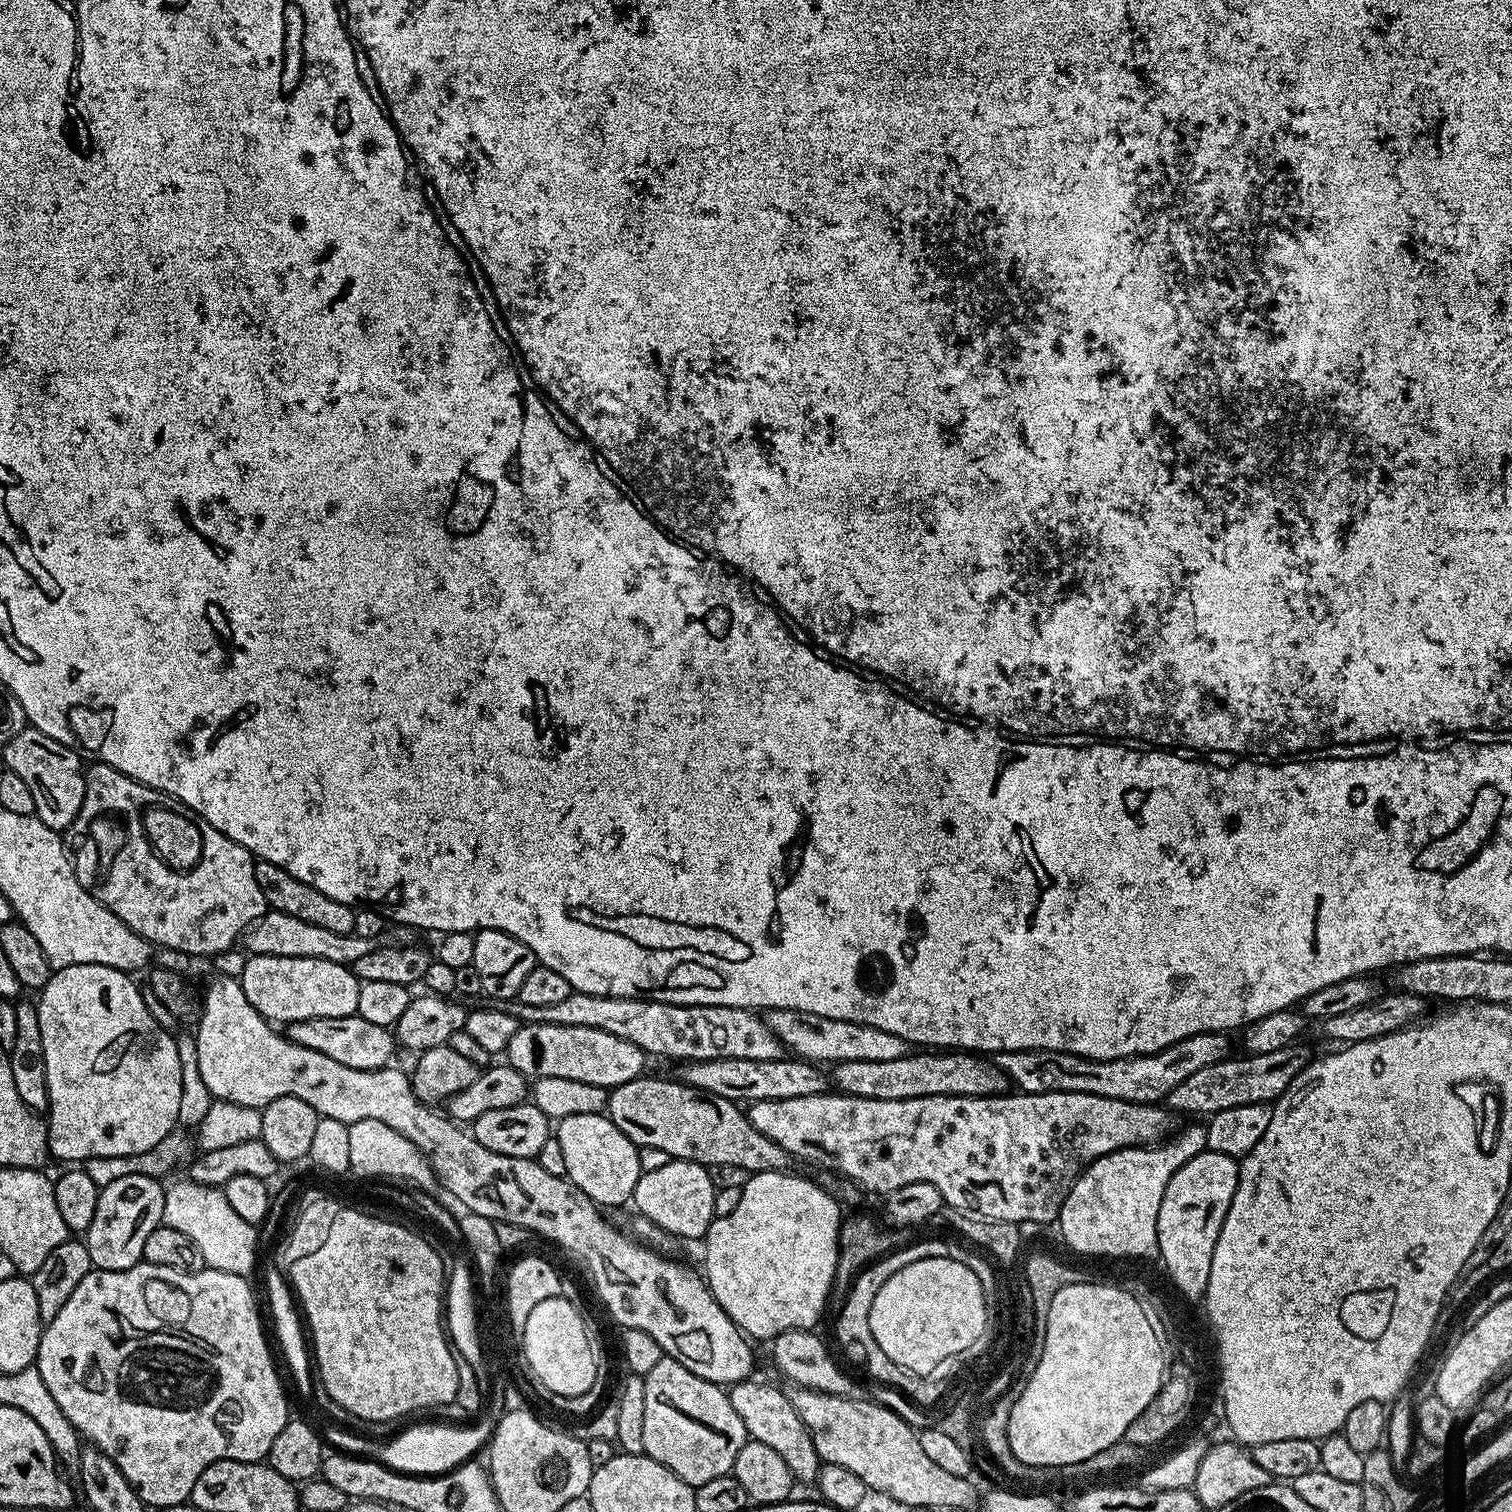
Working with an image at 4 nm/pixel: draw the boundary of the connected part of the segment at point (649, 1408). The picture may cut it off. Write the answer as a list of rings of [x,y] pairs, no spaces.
[[[661,1355],[654,1370],[650,1370],[643,1378],[646,1386],[646,1427],[642,1429],[644,1455],[657,1460],[662,1466],[678,1474],[678,1478],[693,1486],[729,1475],[738,1458],[738,1450],[742,1450],[749,1435],[744,1429],[742,1418],[738,1418],[738,1410],[730,1406],[727,1391],[706,1378],[698,1378],[698,1374],[686,1370],[682,1362],[665,1355]]]

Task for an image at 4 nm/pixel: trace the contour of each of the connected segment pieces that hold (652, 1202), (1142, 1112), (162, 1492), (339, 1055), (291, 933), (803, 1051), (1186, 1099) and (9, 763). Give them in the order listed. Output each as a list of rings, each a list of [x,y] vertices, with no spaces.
[[[669,1159],[666,1166],[658,1170],[641,1172],[638,1182],[634,1186],[631,1203],[636,1204],[636,1212],[654,1222],[662,1230],[684,1240],[703,1241],[704,1235],[716,1216],[714,1198],[716,1187],[710,1182],[707,1167],[693,1160]]]
[[[829,1090],[818,1096],[806,1098],[786,1098],[785,1100],[757,1100],[747,1109],[748,1121],[758,1130],[758,1134],[766,1134],[770,1142],[778,1142],[789,1157],[805,1160],[808,1164],[817,1164],[820,1168],[829,1168],[829,1173],[852,1181],[865,1193],[880,1192],[887,1194],[902,1186],[910,1186],[914,1182],[930,1182],[930,1186],[938,1186],[945,1205],[958,1208],[962,1212],[971,1212],[984,1216],[988,1220],[1001,1220],[1019,1225],[1022,1222],[1038,1222],[1042,1226],[1055,1225],[1060,1219],[1060,1208],[1068,1197],[1068,1191],[1076,1177],[1100,1156],[1117,1152],[1123,1148],[1142,1148],[1155,1146],[1171,1137],[1173,1113],[1160,1104],[1135,1104],[1122,1102],[1118,1098],[1102,1098],[1098,1094],[1078,1094],[1077,1092],[1043,1092],[1030,1094],[1020,1092],[1003,1096],[927,1096],[926,1098],[906,1098],[905,1100],[879,1100],[878,1098],[858,1098],[846,1096]]]
[[[141,1262],[126,1270],[93,1270],[86,1274],[86,1278],[82,1278],[82,1282],[78,1282],[74,1294],[66,1298],[66,1306],[62,1306],[62,1310],[58,1310],[58,1314],[54,1314],[54,1318],[43,1325],[34,1366],[38,1374],[42,1374],[42,1382],[46,1382],[46,1390],[50,1390],[54,1402],[58,1402],[58,1410],[66,1414],[81,1437],[89,1445],[100,1448],[118,1466],[118,1470],[137,1492],[138,1498],[149,1509],[162,1510],[166,1506],[185,1503],[192,1495],[194,1482],[198,1482],[198,1474],[202,1474],[202,1470],[214,1462],[237,1460],[254,1464],[263,1461],[274,1438],[282,1434],[282,1426],[288,1424],[288,1400],[284,1397],[284,1388],[280,1385],[280,1376],[276,1373],[276,1364],[272,1361],[272,1352],[268,1349],[268,1340],[260,1325],[256,1296],[247,1283],[249,1281],[243,1276],[207,1266],[201,1272],[183,1272],[170,1266]]]
[[[361,1016],[346,1018],[310,1018],[287,1025],[286,1035],[298,1046],[306,1046],[306,1050],[318,1050],[318,1054],[326,1054],[326,1058],[334,1058],[334,1062],[342,1062],[342,1066],[350,1066],[354,1070],[374,1070],[383,1068],[389,1063],[392,1051],[397,1051],[398,1044],[393,1033],[382,1026],[374,1026],[374,1022],[366,1022]]]
[[[265,912],[264,917],[251,924],[242,937],[245,953],[254,956],[289,956],[290,958],[322,958],[326,962],[338,962],[351,966],[362,958],[362,954],[370,954],[373,941],[358,938],[355,934],[334,934],[323,926],[314,926],[310,922],[302,922],[302,918],[290,918],[290,914]]]
[[[793,1008],[771,1009],[766,1019],[768,1029],[784,1043],[785,1049],[793,1057],[809,1062],[821,1062],[820,1060],[890,1062],[890,1058],[902,1058],[910,1052],[908,1041],[898,1038],[898,1034],[886,1034],[886,1030],[878,1030],[874,1026],[858,1022],[822,1018],[818,1014],[796,1012]]]
[[[1289,1046],[1282,1050],[1274,1050],[1270,1054],[1233,1055],[1222,1062],[1214,1062],[1214,1066],[1205,1066],[1190,1074],[1174,1090],[1170,1090],[1166,1104],[1173,1113],[1201,1112],[1204,1118],[1222,1110],[1230,1110],[1230,1106],[1250,1106],[1251,1104],[1267,1104],[1279,1100],[1280,1095],[1288,1089],[1290,1082],[1310,1063],[1310,1055],[1300,1046]]]
[[[31,726],[24,727],[14,738],[10,738],[10,742],[3,745],[2,752],[3,767],[18,774],[18,778],[24,779],[26,786],[30,786],[34,794],[36,817],[46,826],[66,830],[74,822],[84,797],[86,768],[80,753]]]

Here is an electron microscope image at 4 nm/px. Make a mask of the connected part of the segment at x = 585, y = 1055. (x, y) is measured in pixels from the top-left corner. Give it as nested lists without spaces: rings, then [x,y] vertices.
[[[521,1023],[514,1038],[510,1038],[506,1060],[529,1078],[574,1078],[574,1082],[590,1082],[611,1090],[640,1077],[645,1071],[646,1054],[634,1042],[590,1026]]]

